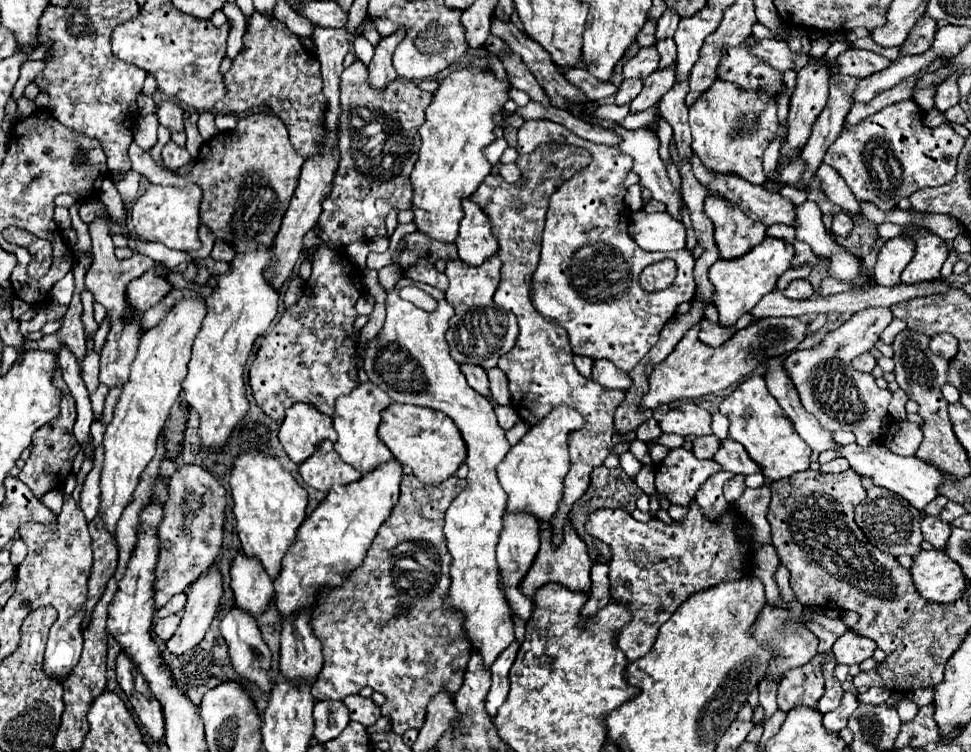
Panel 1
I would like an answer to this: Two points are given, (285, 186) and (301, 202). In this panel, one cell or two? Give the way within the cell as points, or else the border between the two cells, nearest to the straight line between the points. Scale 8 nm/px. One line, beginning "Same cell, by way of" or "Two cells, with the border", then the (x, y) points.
Two cells, with the border (272, 247), (279, 233), (283, 216), (295, 193), (301, 168), (306, 159)

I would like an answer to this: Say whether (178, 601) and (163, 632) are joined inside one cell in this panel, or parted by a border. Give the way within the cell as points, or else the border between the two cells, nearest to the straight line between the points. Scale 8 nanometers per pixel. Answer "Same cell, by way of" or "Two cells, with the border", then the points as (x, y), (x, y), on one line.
Two cells, with the border (155, 619), (166, 618), (172, 616), (173, 614), (181, 614)

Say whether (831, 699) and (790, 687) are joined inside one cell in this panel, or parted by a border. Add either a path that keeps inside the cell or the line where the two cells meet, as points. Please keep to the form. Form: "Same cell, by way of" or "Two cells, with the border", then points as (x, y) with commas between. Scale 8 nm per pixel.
Two cells, with the border (816, 708), (819, 700), (825, 693), (822, 667), (828, 660), (828, 654)

